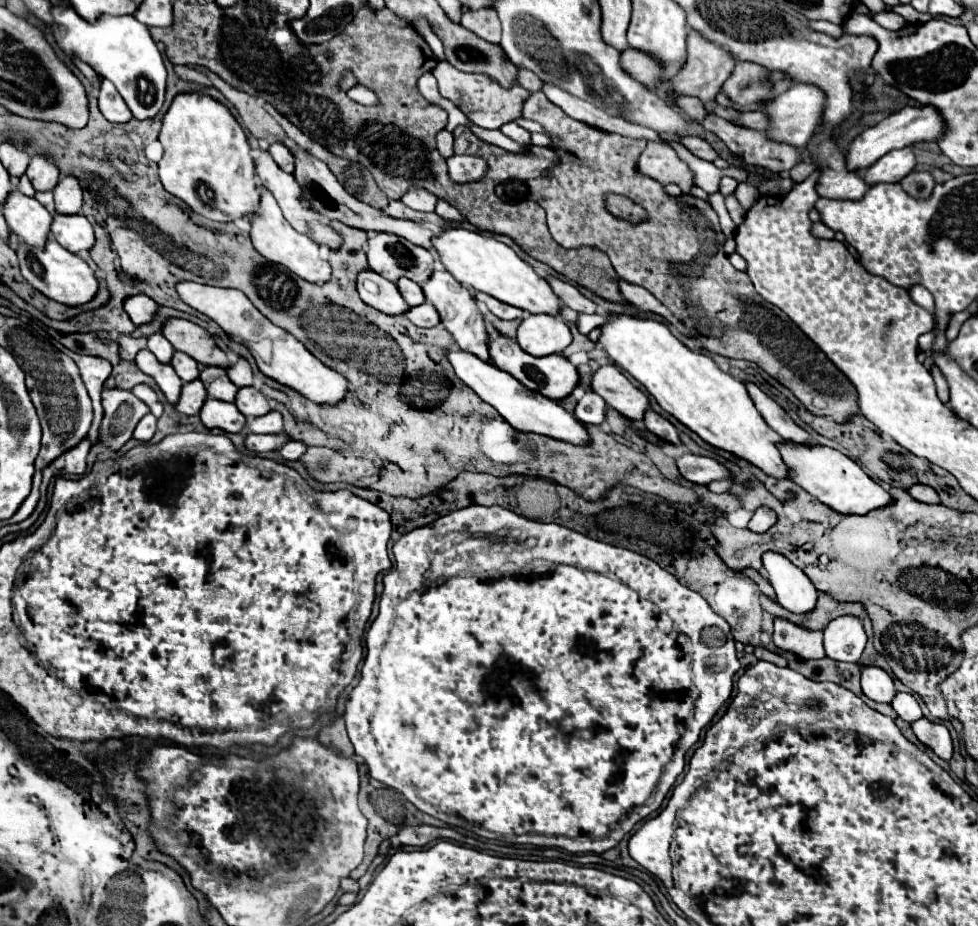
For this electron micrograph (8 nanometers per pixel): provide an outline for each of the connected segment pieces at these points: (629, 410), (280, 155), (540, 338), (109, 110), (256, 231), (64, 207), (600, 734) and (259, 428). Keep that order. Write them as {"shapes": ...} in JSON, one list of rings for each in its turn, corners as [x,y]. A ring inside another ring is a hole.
{"shapes":[[[[601,365],[593,373],[591,387],[595,393],[599,393],[605,403],[613,409],[617,409],[621,415],[641,421],[643,413],[649,407],[647,395],[637,389],[615,365]]],[[[273,143],[273,145],[269,147],[269,151],[271,151],[275,163],[279,163],[279,167],[281,167],[283,171],[293,173],[293,169],[295,169],[295,157],[293,157],[293,153],[291,153],[283,143]]],[[[531,313],[517,329],[517,343],[535,357],[561,353],[571,339],[569,325],[559,315]]],[[[103,79],[101,82],[98,107],[111,123],[131,121],[131,117],[133,117],[127,103],[123,101],[123,97],[117,93],[117,89],[107,79]]],[[[259,187],[261,195],[259,195],[259,207],[255,213],[249,215],[251,221],[251,241],[253,247],[267,259],[273,263],[281,263],[285,265],[289,271],[293,271],[295,275],[311,281],[311,283],[323,283],[331,277],[331,267],[329,263],[321,257],[321,247],[305,233],[299,233],[291,227],[291,223],[283,217],[279,205],[275,203],[275,197],[265,189]]],[[[65,175],[53,189],[55,195],[55,209],[59,213],[79,213],[83,201],[83,189],[79,179],[73,175]]],[[[471,505],[452,511],[431,525],[413,529],[393,545],[393,555],[395,571],[383,577],[385,589],[379,601],[379,617],[373,621],[365,639],[367,651],[371,651],[371,641],[387,639],[383,641],[383,647],[375,651],[375,655],[379,655],[379,667],[375,667],[375,687],[371,687],[371,655],[367,655],[367,679],[361,679],[349,695],[349,703],[343,717],[355,753],[367,763],[369,775],[393,775],[377,779],[383,781],[387,787],[393,787],[403,793],[419,811],[425,811],[451,826],[461,827],[481,839],[502,844],[533,843],[541,847],[561,847],[571,853],[603,853],[615,847],[621,837],[625,837],[641,819],[661,807],[665,795],[669,793],[677,775],[685,767],[685,753],[695,745],[701,735],[701,729],[711,723],[721,705],[729,701],[733,689],[733,675],[741,667],[729,625],[723,617],[711,611],[711,607],[699,593],[681,585],[675,575],[671,575],[645,555],[591,539],[559,523],[529,521],[498,505]],[[495,775],[503,775],[503,779],[511,781],[503,781],[503,785],[495,789]]],[[[269,411],[261,417],[257,417],[255,421],[247,423],[247,429],[251,433],[275,433],[283,429],[283,417],[279,411]]]]}

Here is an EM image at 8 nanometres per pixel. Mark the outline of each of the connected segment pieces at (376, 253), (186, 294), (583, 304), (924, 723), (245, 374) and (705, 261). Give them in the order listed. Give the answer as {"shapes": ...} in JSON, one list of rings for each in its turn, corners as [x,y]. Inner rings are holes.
{"shapes":[[[[369,233],[369,267],[385,279],[399,277],[423,283],[433,271],[433,253],[393,233]]],[[[191,281],[179,283],[177,291],[187,305],[191,305],[193,309],[205,313],[215,323],[219,323],[231,339],[247,345],[263,375],[277,379],[279,383],[299,391],[303,397],[315,403],[339,403],[339,399],[343,399],[343,395],[347,393],[347,381],[343,375],[323,365],[315,355],[311,355],[305,349],[303,343],[299,343],[285,329],[273,325],[259,309],[251,305],[251,301],[241,291],[211,287],[211,285],[191,283]]],[[[547,275],[545,281],[553,287],[553,293],[561,299],[561,303],[565,303],[567,307],[571,307],[573,311],[583,311],[583,313],[595,313],[595,303],[591,299],[587,299],[575,285],[561,281],[555,275]]],[[[921,717],[921,719],[913,721],[911,727],[913,727],[913,731],[921,743],[931,747],[941,759],[945,759],[945,761],[951,759],[953,743],[951,743],[949,729],[943,723],[933,723],[927,717]]],[[[237,357],[235,363],[231,363],[231,367],[227,369],[229,379],[237,385],[237,387],[245,387],[245,385],[253,385],[253,373],[251,373],[251,365],[247,363],[247,359]]],[[[535,91],[525,99],[523,117],[537,121],[545,129],[545,135],[551,139],[551,149],[559,157],[559,161],[555,161],[541,177],[531,179],[527,183],[531,191],[531,199],[537,201],[547,211],[547,225],[555,241],[559,241],[567,249],[573,249],[579,245],[593,245],[605,251],[617,275],[631,283],[643,285],[665,307],[673,307],[675,311],[671,313],[689,331],[693,331],[693,335],[701,339],[701,347],[725,357],[755,361],[763,371],[767,371],[785,387],[789,387],[793,395],[811,413],[833,415],[833,421],[841,423],[851,413],[859,411],[855,387],[849,383],[849,379],[827,359],[827,355],[807,335],[801,333],[801,329],[779,307],[773,307],[769,301],[763,301],[763,297],[755,291],[745,271],[737,271],[729,263],[723,251],[725,235],[721,233],[719,217],[713,211],[713,207],[707,201],[697,199],[693,195],[671,197],[667,195],[665,187],[659,185],[659,181],[637,171],[639,155],[647,145],[645,139],[629,139],[617,133],[597,129],[583,121],[571,119],[567,117],[567,113],[563,113],[561,107],[551,103],[543,91]],[[609,193],[625,195],[637,205],[641,205],[647,211],[647,219],[633,223],[609,213],[605,205]],[[687,305],[699,305],[703,311],[681,311]]]]}

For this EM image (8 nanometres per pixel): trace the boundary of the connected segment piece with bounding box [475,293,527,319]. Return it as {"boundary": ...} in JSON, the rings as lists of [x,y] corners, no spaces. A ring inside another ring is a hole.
{"boundary":[[[477,293],[475,297],[477,297],[479,301],[483,301],[483,303],[487,305],[487,309],[489,309],[493,315],[501,317],[501,319],[523,319],[523,317],[527,315],[523,309],[513,307],[513,305],[507,305],[507,303],[499,301],[499,299],[495,299],[495,297],[487,295],[487,293]]]}

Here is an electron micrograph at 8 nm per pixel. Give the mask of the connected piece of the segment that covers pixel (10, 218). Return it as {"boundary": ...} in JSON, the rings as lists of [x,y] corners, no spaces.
{"boundary":[[[11,189],[1,209],[7,225],[21,241],[43,247],[51,227],[51,213],[35,197],[27,197],[19,189]]]}

